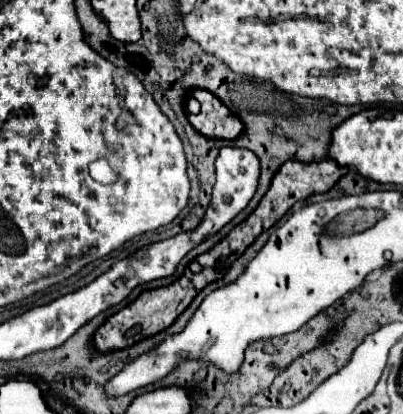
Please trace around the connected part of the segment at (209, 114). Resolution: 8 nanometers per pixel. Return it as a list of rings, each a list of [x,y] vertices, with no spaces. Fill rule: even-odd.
[[[193,89],[191,93],[201,103],[201,113],[187,115],[193,129],[209,139],[235,139],[243,125],[241,121],[209,91]]]

